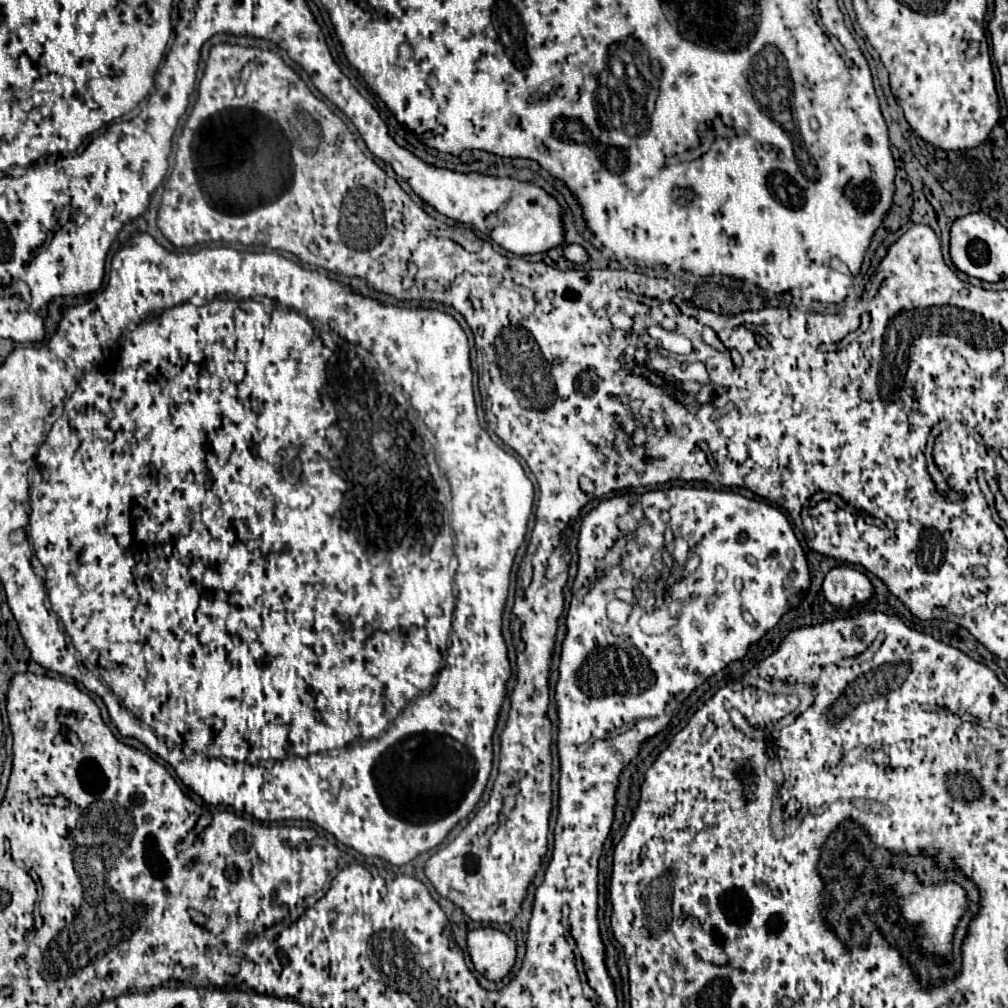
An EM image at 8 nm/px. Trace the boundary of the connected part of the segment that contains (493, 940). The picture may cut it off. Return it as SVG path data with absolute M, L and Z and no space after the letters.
M480 927L468 933L468 953L476 971L494 983L500 983L516 961L516 945L506 933L492 927Z

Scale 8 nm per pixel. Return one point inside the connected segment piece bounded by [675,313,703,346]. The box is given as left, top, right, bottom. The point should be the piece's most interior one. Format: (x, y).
(692, 328)

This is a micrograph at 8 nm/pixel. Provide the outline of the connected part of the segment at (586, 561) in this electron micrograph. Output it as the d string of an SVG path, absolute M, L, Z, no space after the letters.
M612 497L608 501L602 501L594 511L590 511L584 521L582 521L582 529L580 529L580 543L578 543L578 555L580 555L580 563L578 563L578 579L574 581L574 599L572 605L576 605L574 601L584 597L584 593L580 593L582 589L590 587L590 579L596 573L596 563L602 561L608 553L608 549L616 543L616 539L622 537L622 531L618 529L618 517L626 513L626 505L622 505L620 497Z

